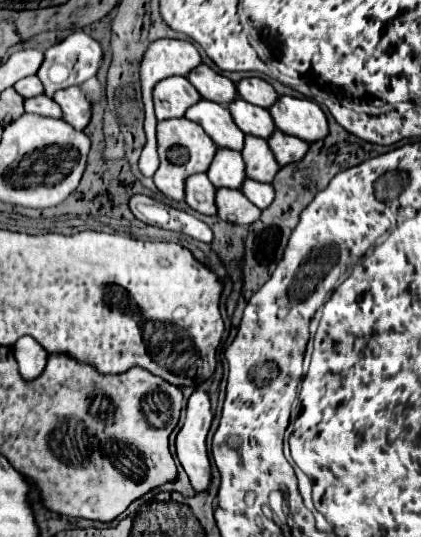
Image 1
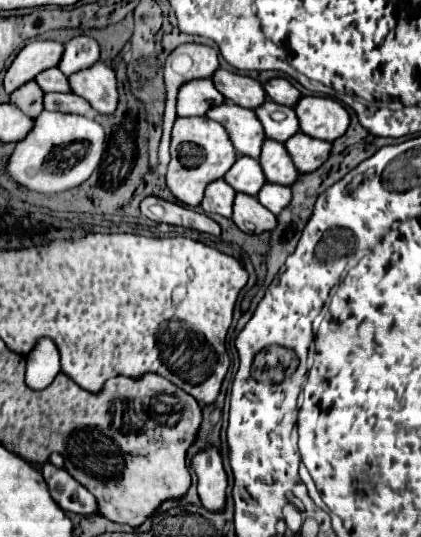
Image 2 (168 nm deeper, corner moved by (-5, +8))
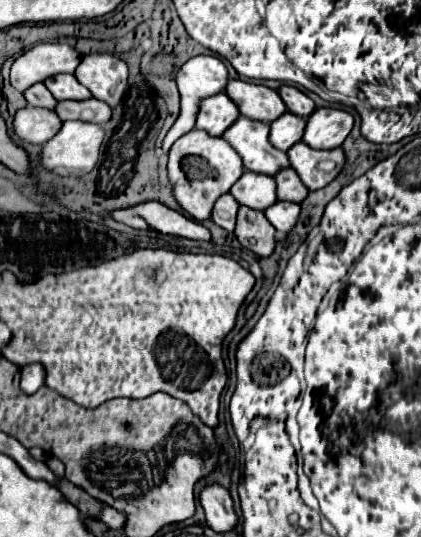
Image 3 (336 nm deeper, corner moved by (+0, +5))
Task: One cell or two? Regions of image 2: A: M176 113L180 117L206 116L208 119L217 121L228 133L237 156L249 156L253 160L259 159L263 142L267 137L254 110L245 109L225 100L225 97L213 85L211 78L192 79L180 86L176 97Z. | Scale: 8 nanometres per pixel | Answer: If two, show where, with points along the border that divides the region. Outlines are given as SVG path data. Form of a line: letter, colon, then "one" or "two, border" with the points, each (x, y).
A: two, border (225, 100), (214, 104), (205, 115)

